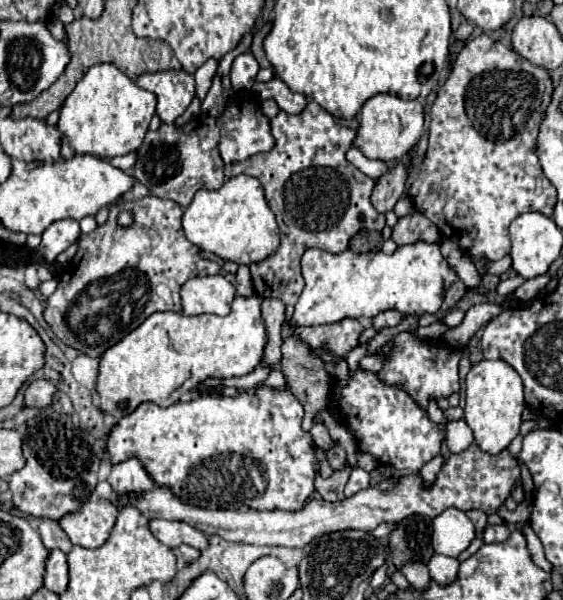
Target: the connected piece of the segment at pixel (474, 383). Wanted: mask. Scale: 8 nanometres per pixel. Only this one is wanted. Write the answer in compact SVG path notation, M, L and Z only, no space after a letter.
M479 361L471 367L465 379L465 423L475 435L475 443L481 447L481 451L497 455L519 435L521 425L521 413L525 407L523 401L523 381L517 375L517 371L505 363L505 361Z

